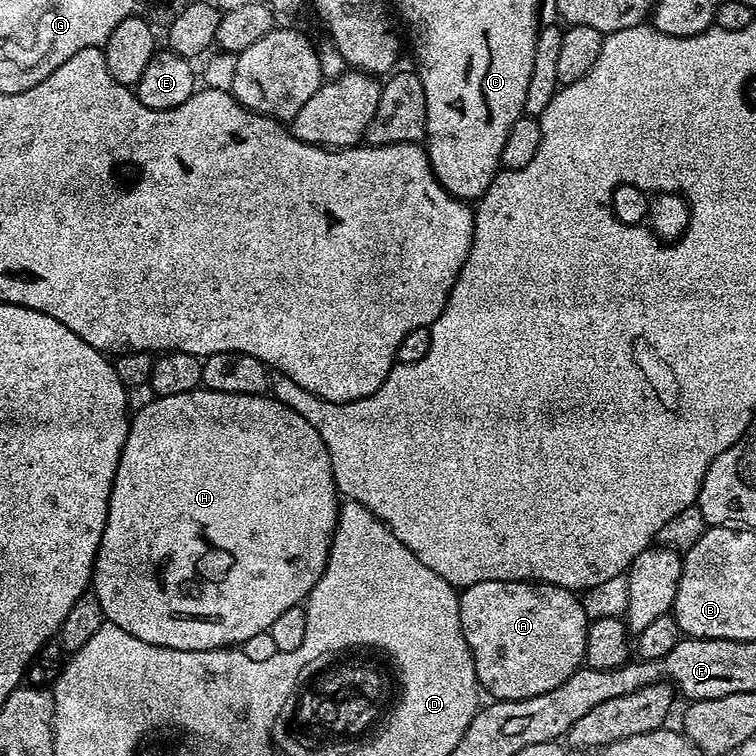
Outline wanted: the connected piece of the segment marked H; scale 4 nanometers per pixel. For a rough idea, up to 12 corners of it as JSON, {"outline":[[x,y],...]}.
{"outline":[[201,386],[131,417],[90,590],[170,650],[314,590],[318,430]]}

